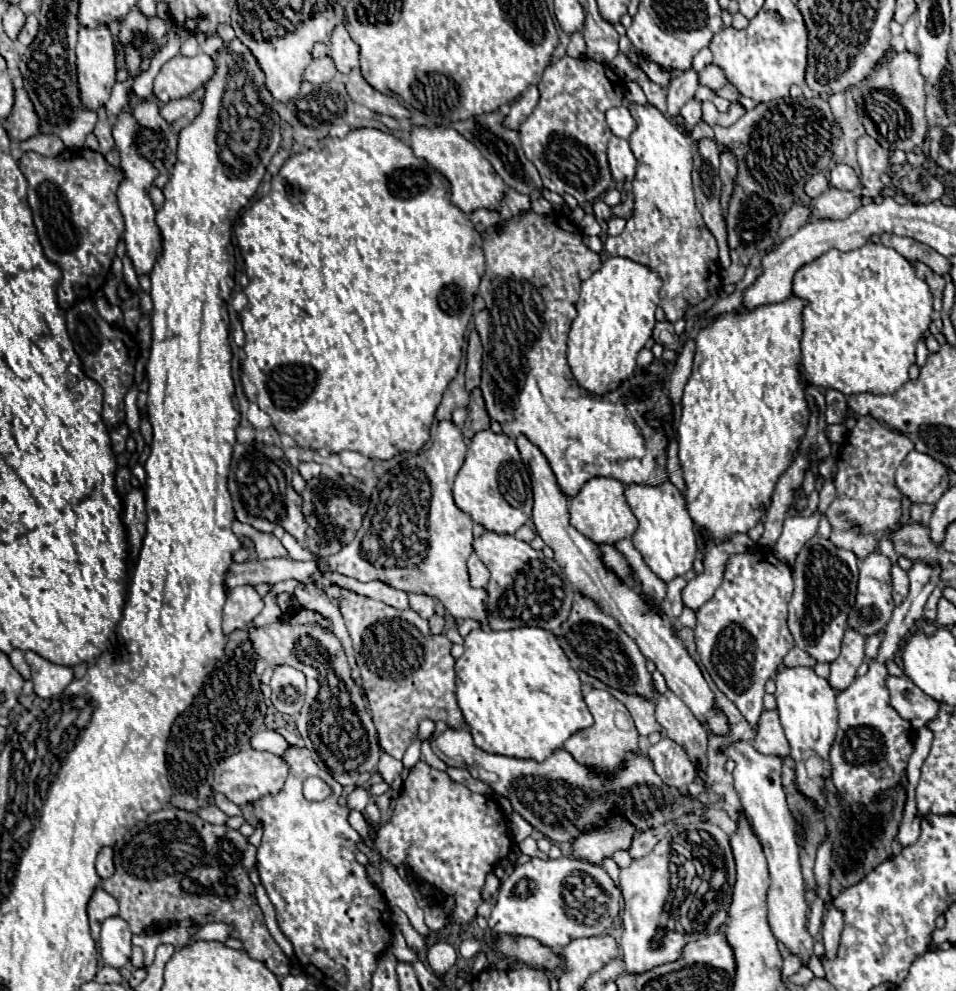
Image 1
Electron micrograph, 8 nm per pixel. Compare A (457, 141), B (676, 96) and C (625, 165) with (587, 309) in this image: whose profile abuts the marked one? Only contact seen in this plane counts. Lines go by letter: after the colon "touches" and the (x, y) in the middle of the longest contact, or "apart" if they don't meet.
A: apart
B: apart
C: apart

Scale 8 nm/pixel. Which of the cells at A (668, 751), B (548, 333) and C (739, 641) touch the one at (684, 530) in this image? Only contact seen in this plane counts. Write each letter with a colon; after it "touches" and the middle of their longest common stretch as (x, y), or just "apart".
A: apart
B: touches (647, 484)
C: apart

